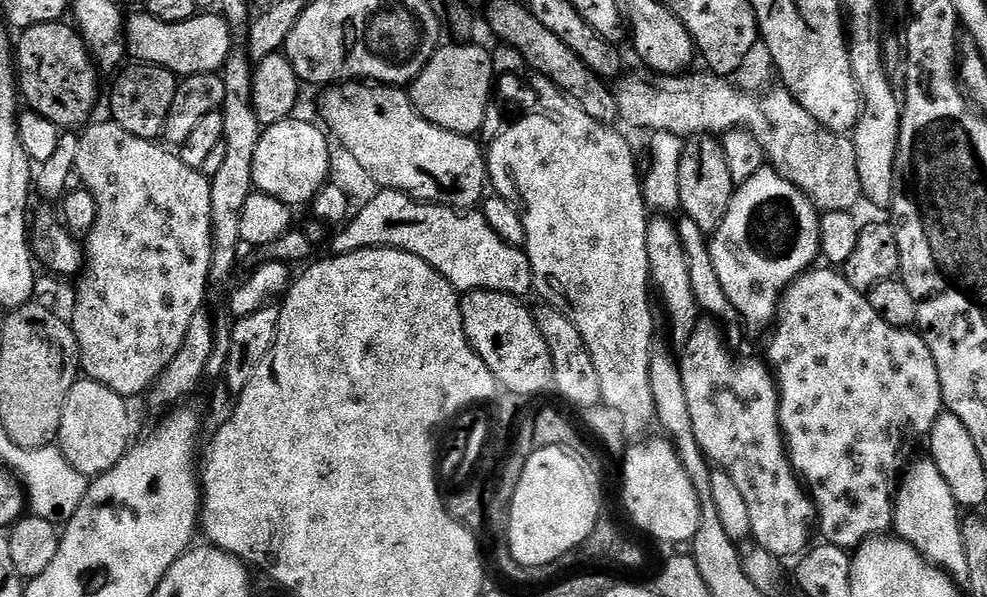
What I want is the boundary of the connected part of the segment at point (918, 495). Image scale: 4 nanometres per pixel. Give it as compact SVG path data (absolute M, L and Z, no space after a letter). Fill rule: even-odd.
M924 458L910 468L903 473L894 497L892 523L895 535L905 540L919 556L940 572L952 578L967 577L964 528L962 523L960 524L962 509L957 504L954 494L950 494L946 478L938 474L938 466L931 458Z

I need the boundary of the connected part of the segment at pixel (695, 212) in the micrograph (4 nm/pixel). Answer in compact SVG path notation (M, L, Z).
M711 135L694 136L683 141L681 165L678 167L679 211L695 223L699 230L711 234L722 226L726 210L732 201L734 185L726 166L724 149L719 139Z

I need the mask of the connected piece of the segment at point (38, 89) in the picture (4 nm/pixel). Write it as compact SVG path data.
M57 22L36 24L32 28L23 29L19 36L20 45L17 43L14 48L14 64L18 69L18 88L22 93L23 103L25 100L28 103L25 105L31 111L42 114L42 118L54 122L61 130L76 130L87 125L93 119L92 111L96 108L97 73L94 71L94 61L88 54L88 48L80 39L79 31L71 23Z

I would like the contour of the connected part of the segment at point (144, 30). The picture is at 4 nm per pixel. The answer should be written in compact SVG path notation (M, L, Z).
M140 10L137 16L129 15L126 20L126 52L133 61L162 66L183 78L202 74L219 73L234 51L232 28L223 15L197 14L186 22L162 22Z

